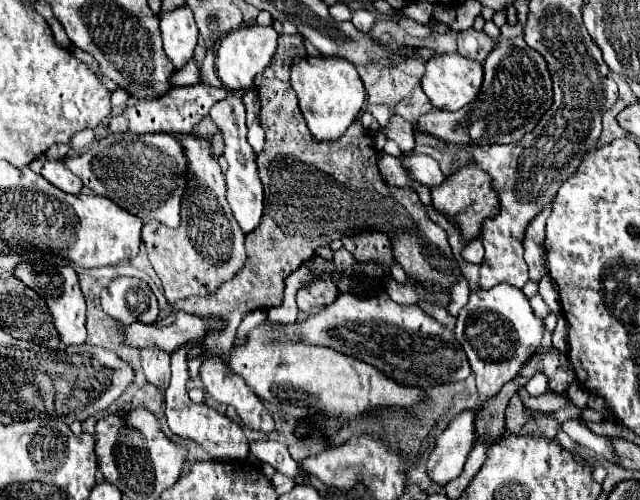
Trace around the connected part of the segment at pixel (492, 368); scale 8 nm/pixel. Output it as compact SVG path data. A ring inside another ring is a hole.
M497 284L491 290L471 292L467 306L457 316L455 338L463 346L471 370L477 376L477 408L483 408L489 398L495 398L507 382L519 376L519 370L525 366L525 362L535 352L539 352L543 334L545 322L543 318L535 316L529 298L521 288L511 288L511 284Z

